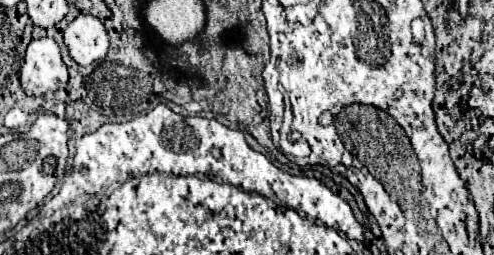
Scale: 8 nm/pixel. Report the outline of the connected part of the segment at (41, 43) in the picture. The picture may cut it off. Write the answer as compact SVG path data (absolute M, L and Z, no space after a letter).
M35 38L27 46L25 52L25 62L21 68L21 86L29 96L39 96L45 94L47 90L59 90L67 86L67 66L61 58L61 50L53 38Z

